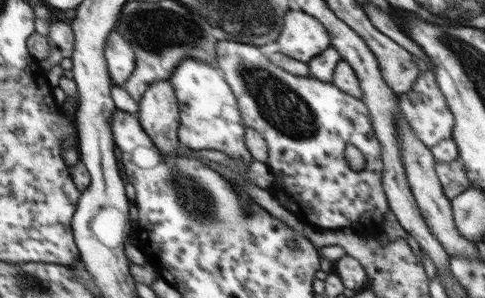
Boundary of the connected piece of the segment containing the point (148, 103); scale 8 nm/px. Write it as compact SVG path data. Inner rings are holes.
M156 80L154 84L150 85L146 93L142 95L136 116L140 126L165 155L178 155L178 144L181 144L177 137L180 126L179 105L173 81Z

